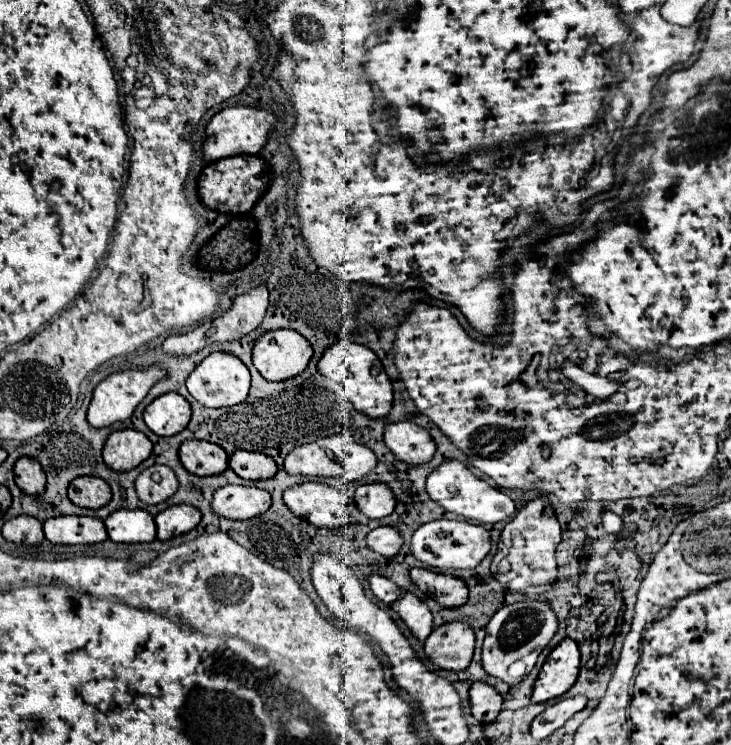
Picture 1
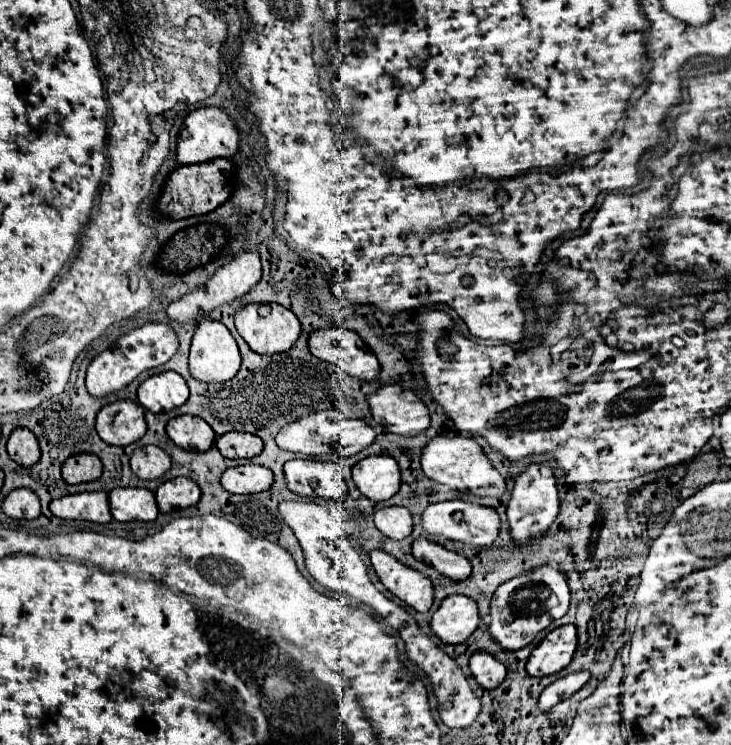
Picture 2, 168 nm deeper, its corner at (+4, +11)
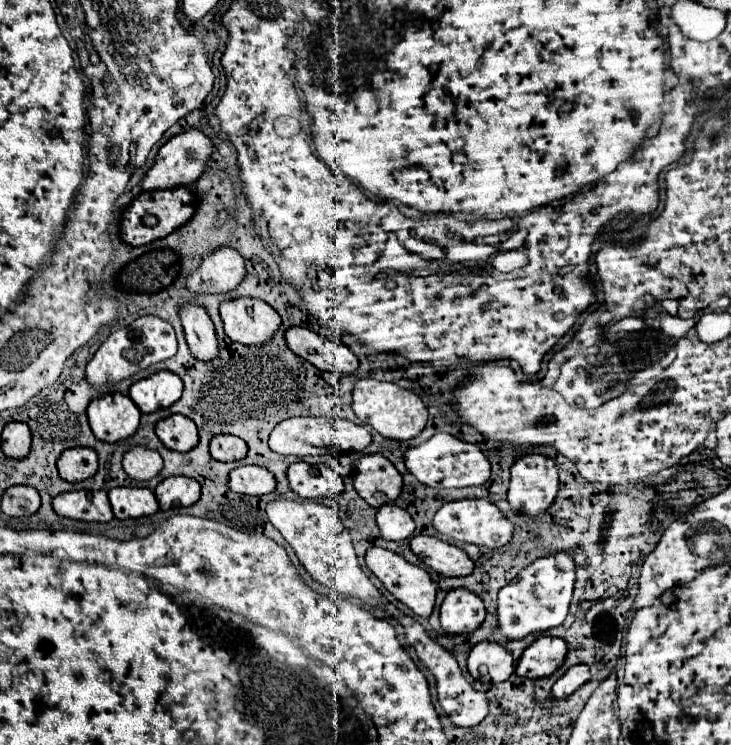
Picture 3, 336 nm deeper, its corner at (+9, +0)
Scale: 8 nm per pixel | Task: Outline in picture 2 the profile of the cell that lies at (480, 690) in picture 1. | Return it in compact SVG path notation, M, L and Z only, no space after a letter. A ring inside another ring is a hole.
M474 653L470 657L470 671L484 691L494 691L506 677L506 665L496 661L490 653Z

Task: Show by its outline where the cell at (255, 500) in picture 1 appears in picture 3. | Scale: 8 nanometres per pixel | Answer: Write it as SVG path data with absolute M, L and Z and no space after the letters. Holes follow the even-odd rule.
M239 466L229 474L229 488L239 494L263 496L277 486L275 476L263 466Z

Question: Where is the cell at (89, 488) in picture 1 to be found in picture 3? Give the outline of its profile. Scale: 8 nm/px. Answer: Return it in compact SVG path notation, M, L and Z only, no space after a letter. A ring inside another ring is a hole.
M87 446L63 450L57 460L59 476L67 482L81 482L97 472L97 452Z

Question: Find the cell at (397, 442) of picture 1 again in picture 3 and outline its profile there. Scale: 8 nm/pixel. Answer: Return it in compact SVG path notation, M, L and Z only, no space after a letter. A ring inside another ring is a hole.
M363 378L363 380L355 382L355 386L353 386L353 412L357 414L357 418L363 424L371 426L381 436L393 438L393 440L415 438L427 424L427 408L417 394L413 394L411 390L399 388L397 384L379 382L379 380L371 380L371 378Z

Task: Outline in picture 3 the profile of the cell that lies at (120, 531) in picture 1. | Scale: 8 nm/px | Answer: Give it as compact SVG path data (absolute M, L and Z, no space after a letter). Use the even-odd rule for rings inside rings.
M119 486L119 488L109 490L109 500L113 506L115 518L119 518L119 520L149 516L159 510L155 494L149 488Z

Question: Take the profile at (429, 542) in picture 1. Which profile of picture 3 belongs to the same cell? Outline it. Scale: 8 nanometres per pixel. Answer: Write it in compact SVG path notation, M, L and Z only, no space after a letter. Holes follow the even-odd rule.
M453 500L447 502L439 508L435 514L433 526L451 542L471 542L477 546L487 546L487 548L501 548L505 546L511 536L515 524L503 516L503 512L491 502L491 500Z

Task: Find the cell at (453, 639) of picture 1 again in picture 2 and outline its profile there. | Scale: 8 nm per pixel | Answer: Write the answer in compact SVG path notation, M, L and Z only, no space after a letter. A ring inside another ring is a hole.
M450 595L432 615L430 629L442 643L460 645L474 633L478 621L478 607L470 597Z

